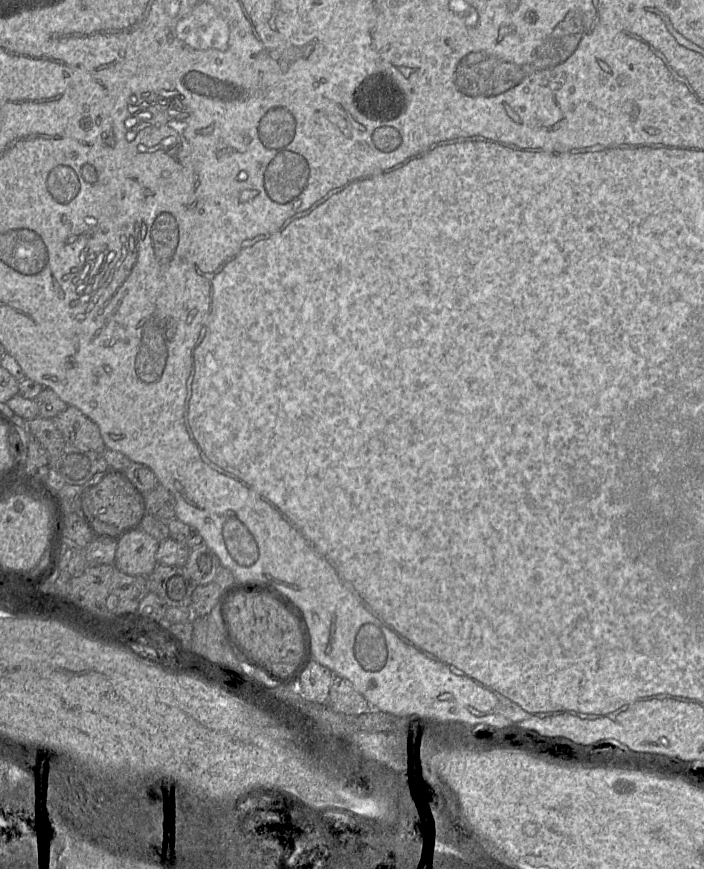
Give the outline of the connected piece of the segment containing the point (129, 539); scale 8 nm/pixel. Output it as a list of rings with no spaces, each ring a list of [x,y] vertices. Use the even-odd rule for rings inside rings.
[[[137,527],[117,542],[114,565],[120,571],[147,577],[157,566],[159,541]]]

